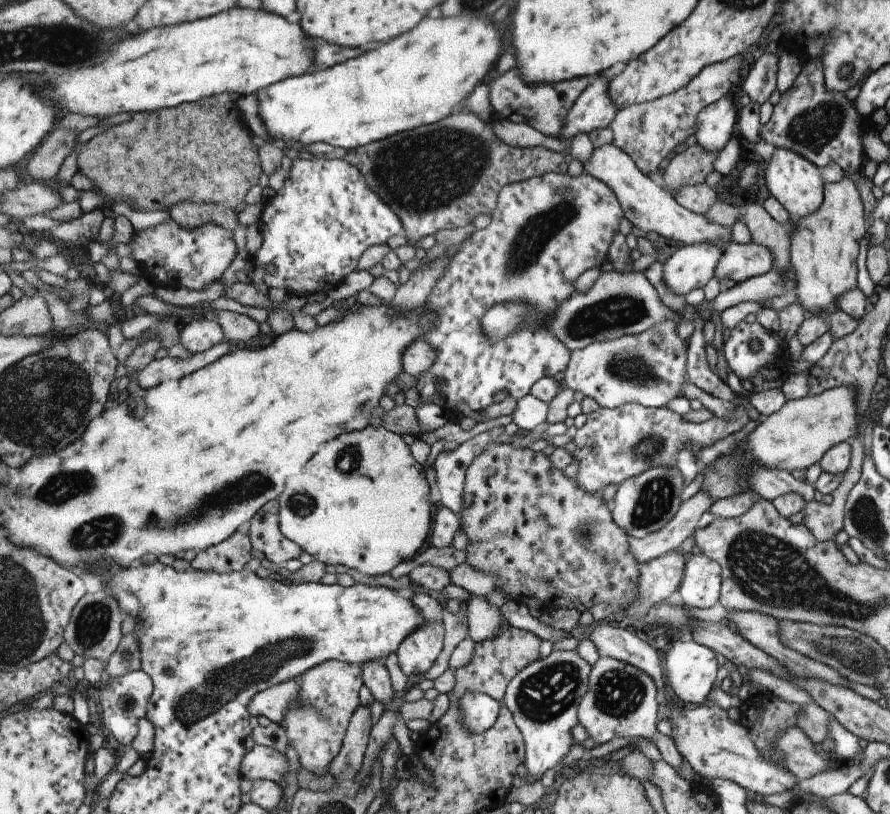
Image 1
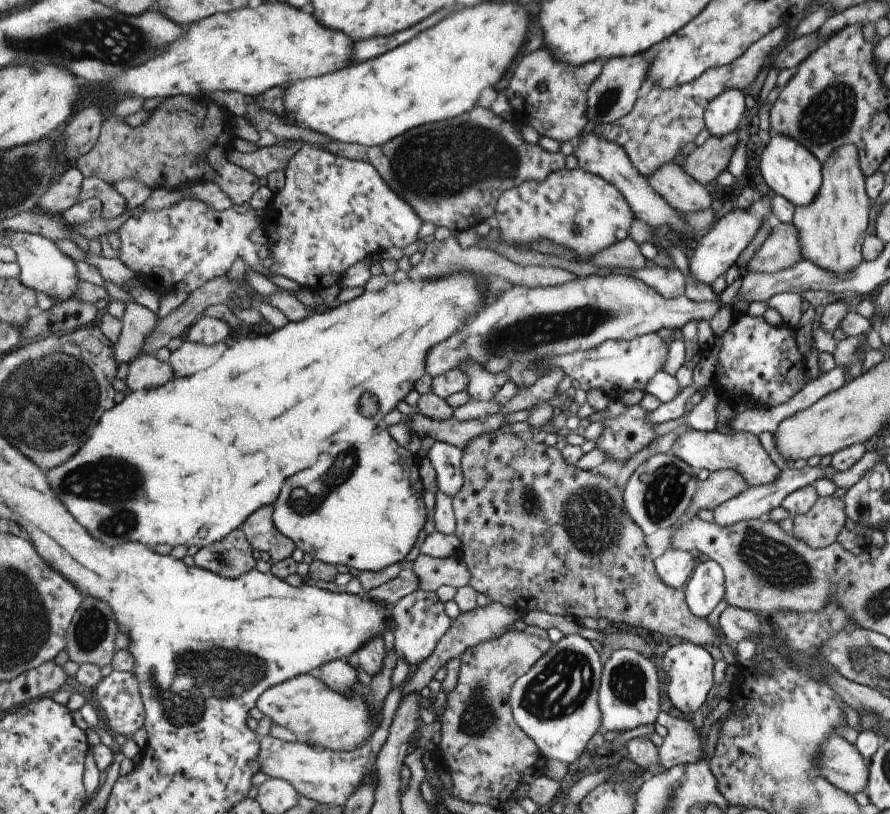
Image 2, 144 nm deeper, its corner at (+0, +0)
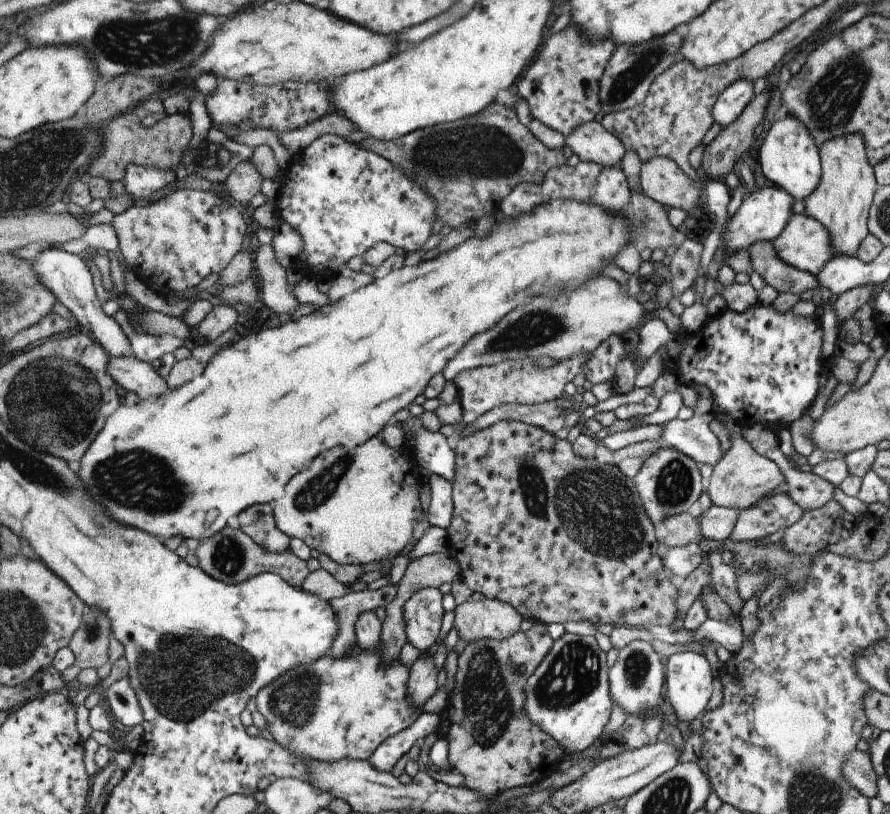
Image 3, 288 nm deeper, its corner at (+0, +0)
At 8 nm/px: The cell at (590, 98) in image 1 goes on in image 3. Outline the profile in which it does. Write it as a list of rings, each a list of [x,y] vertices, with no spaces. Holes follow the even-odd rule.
[[[667,32],[661,34],[659,38],[651,38],[645,44],[637,44],[637,46],[615,46],[615,52],[611,54],[603,76],[599,80],[599,102],[601,102],[601,112],[603,114],[613,114],[613,112],[621,112],[621,110],[629,110],[633,106],[643,104],[649,86],[653,84],[653,80],[663,74],[665,70],[669,70],[675,60],[679,58],[679,50],[681,50],[683,38],[677,32]]]

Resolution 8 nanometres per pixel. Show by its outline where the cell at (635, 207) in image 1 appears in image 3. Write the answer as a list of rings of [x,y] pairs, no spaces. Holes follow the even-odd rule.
[[[595,120],[575,126],[565,136],[565,146],[569,146],[581,162],[597,162],[601,166],[617,166],[625,152],[623,142]]]

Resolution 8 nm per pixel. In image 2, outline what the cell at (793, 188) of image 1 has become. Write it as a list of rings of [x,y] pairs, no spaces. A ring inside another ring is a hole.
[[[775,134],[773,138],[765,138],[765,150],[759,158],[761,158],[759,172],[761,172],[761,178],[765,180],[765,184],[777,196],[787,198],[795,208],[809,204],[817,196],[821,182],[823,182],[821,162],[811,152],[807,152],[805,146],[801,146],[793,138],[783,136],[783,134]]]

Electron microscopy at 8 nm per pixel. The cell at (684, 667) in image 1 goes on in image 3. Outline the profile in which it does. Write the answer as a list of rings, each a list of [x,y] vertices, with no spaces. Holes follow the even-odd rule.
[[[679,652],[667,660],[667,664],[665,664],[665,692],[667,692],[667,700],[669,700],[677,720],[691,724],[691,720],[701,710],[705,710],[709,696],[711,696],[711,680],[713,680],[713,670],[703,654]]]

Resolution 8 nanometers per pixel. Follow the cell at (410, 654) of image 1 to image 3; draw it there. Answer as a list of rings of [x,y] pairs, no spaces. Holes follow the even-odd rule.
[[[427,588],[417,592],[405,606],[409,644],[421,654],[437,642],[443,628],[443,594],[439,588]]]

